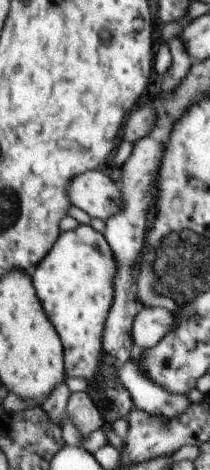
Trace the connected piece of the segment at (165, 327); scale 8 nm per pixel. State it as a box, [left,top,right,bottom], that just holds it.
[131,306,174,351]

